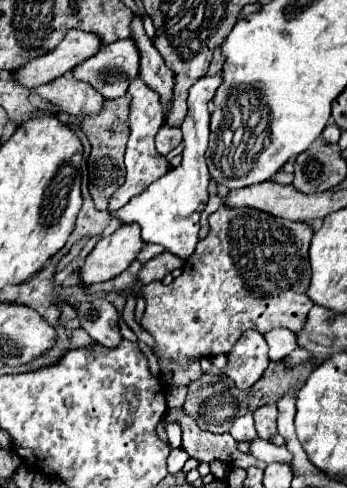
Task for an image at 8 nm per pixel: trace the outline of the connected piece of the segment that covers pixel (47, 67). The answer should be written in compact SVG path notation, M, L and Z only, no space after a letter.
M70 29L54 51L20 67L16 73L18 81L28 89L48 83L74 69L74 65L80 65L82 61L90 59L94 53L98 53L100 47L102 41L98 41L98 37L94 37L92 33Z

